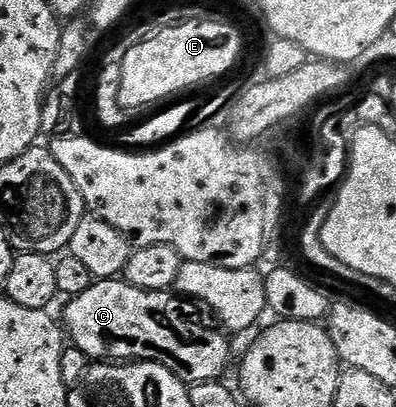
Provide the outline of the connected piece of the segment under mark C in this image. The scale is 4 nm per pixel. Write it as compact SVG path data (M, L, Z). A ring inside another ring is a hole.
M97 280L87 288L87 292L64 303L63 330L68 341L80 348L90 360L108 360L118 364L158 362L186 384L218 381L229 362L229 346L224 338L226 335L220 329L208 330L195 319L181 314L181 306L176 300L178 301L169 290L135 288L124 280Z

